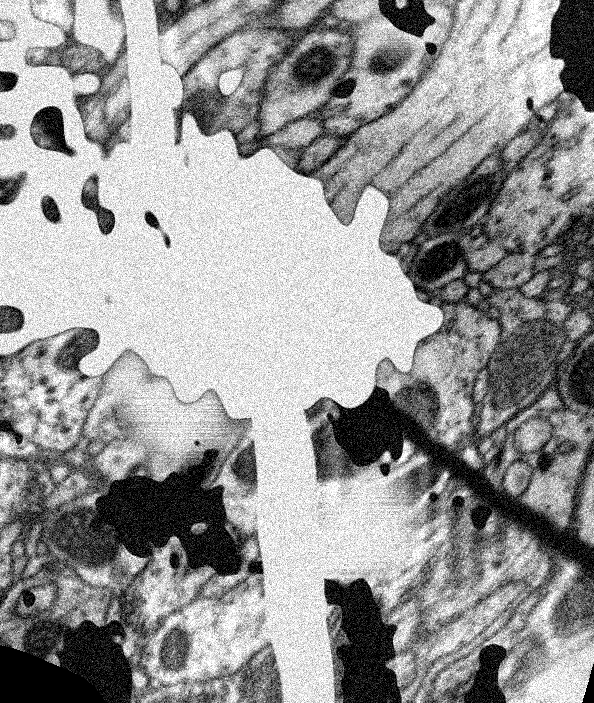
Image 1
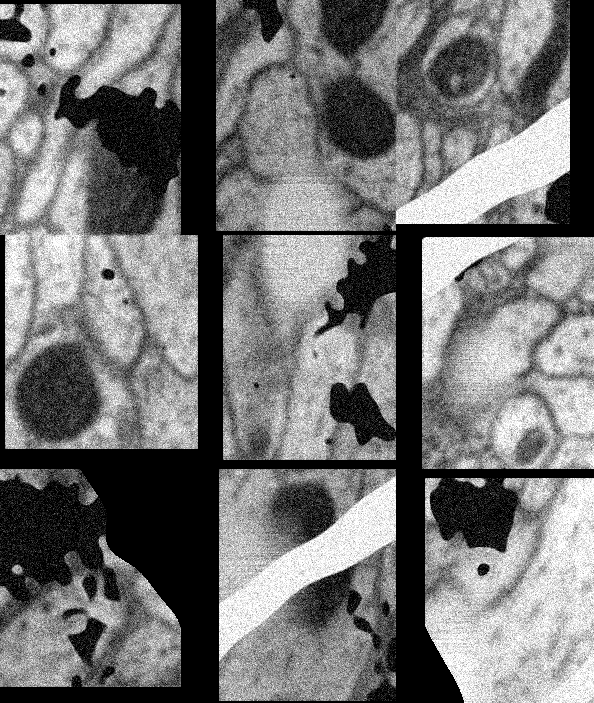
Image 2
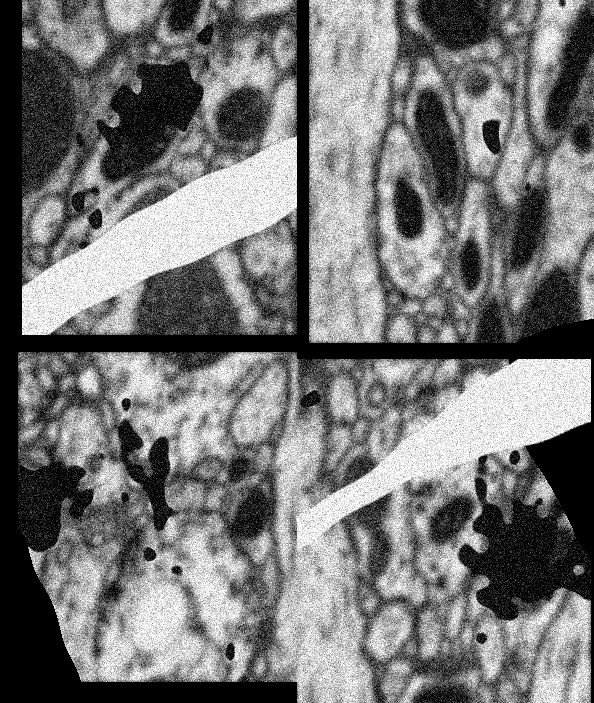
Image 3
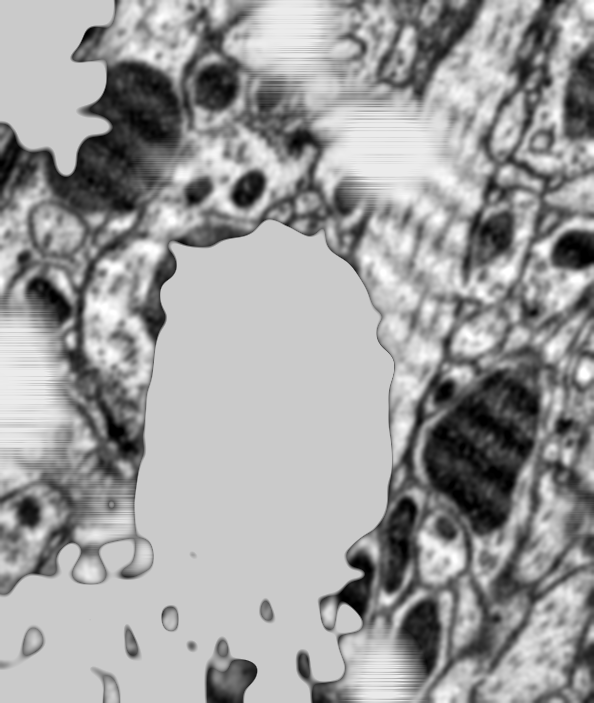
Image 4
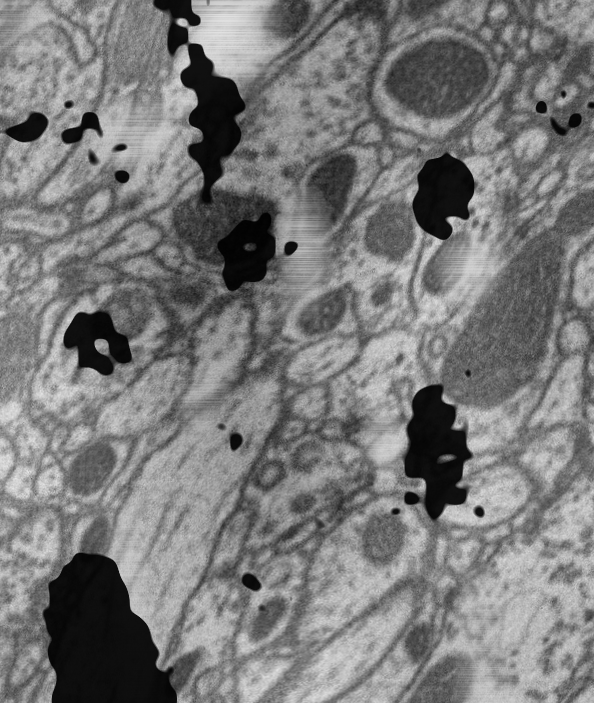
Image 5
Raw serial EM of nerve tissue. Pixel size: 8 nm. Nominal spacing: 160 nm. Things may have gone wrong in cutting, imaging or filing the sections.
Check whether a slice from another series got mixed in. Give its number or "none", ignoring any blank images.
2

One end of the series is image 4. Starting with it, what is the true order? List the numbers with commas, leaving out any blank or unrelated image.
4, 3, 1, 5

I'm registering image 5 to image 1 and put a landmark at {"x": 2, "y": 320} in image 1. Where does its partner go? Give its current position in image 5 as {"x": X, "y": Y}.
{"x": 525, "y": 270}

